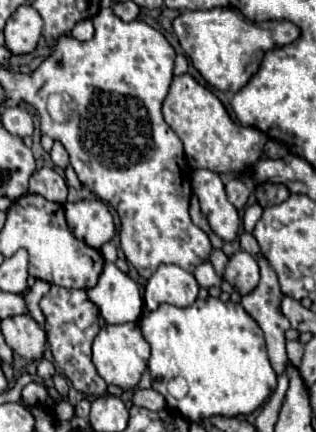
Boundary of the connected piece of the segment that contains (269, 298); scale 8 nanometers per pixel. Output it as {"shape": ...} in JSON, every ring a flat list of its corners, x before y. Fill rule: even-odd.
{"shape":[[258,254,258,256,256,256,256,262,258,262,258,266,260,266,260,282,258,282,258,286,256,286,250,294,242,296,242,302,240,302,240,304,246,308,246,312,248,312,248,314,258,322,258,326,262,328,262,332,264,332,264,336,266,336,266,346,268,346,268,356,270,356,272,368,274,368,276,372,282,372,282,370,286,368,286,364,288,364,288,356,286,356,286,348,284,348,284,332,290,328,290,322,288,322,288,318,280,312,282,292,280,292,280,284,278,284,276,272,272,270,272,266,268,264,268,260,266,260,264,254]]}

